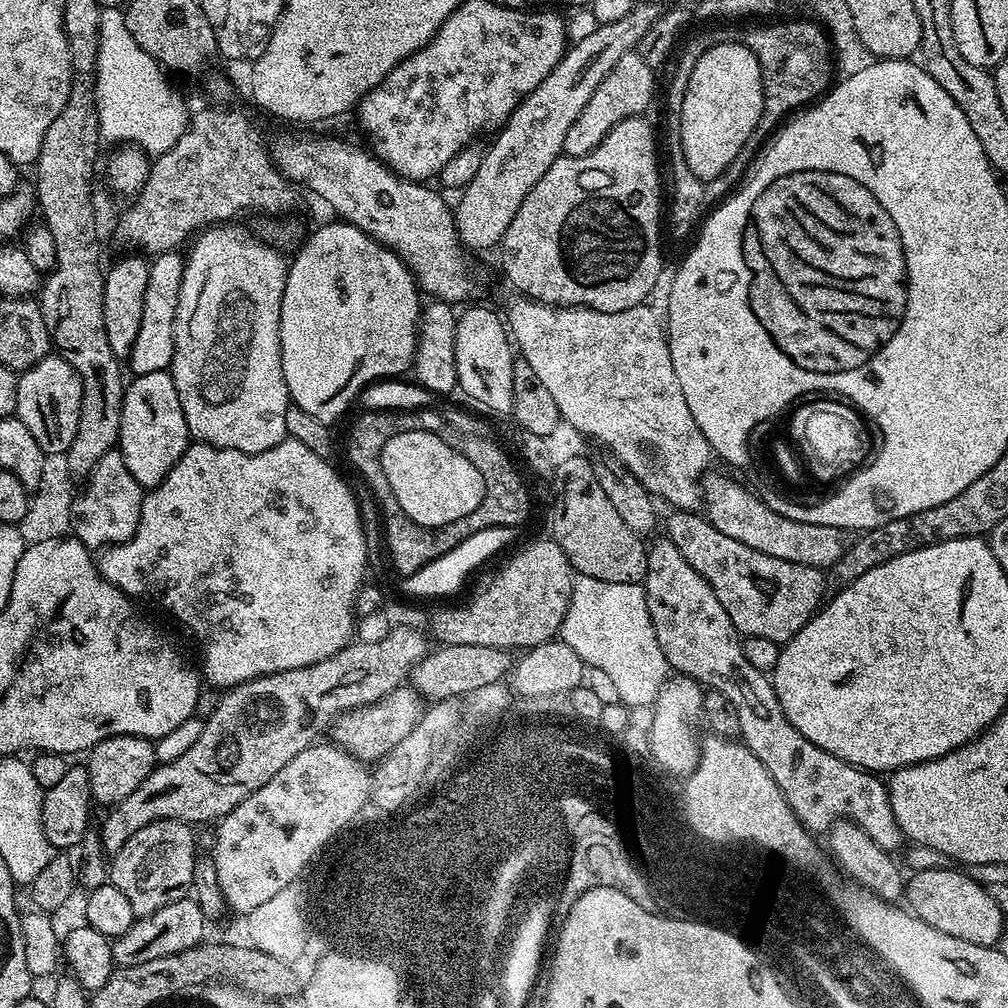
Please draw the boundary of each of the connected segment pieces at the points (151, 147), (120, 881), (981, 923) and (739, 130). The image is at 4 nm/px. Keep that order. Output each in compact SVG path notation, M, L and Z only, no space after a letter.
M101 8L98 26L98 54L94 87L101 141L120 146L138 146L139 151L155 158L182 138L188 128L190 111L176 88L167 80L165 69L126 30L120 8Z
M159 820L150 822L142 830L138 830L132 838L110 860L110 883L118 886L126 898L130 898L130 906L134 906L134 914L139 917L151 916L168 903L189 895L193 887L195 864L198 859L196 852L196 836L193 825L184 824L181 820Z
M934 869L912 872L906 880L907 900L907 907L912 915L934 926L934 930L942 930L942 934L954 934L954 938L962 938L976 945L997 945L1006 926L1004 913L994 902L994 898L964 870Z
M747 43L716 44L706 50L694 72L682 101L681 138L686 166L702 182L718 178L743 148L743 144L758 126L763 112L762 74L758 58Z

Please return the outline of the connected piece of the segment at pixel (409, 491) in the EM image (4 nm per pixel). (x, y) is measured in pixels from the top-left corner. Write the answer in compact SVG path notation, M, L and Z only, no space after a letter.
M425 428L422 430L410 430L402 434L394 434L382 446L382 470L386 474L388 488L394 490L394 498L398 498L398 506L414 522L418 522L424 528L437 528L446 526L458 518L466 518L478 506L484 497L484 482L480 469L474 466L470 458L466 458L459 447L450 445L444 441L445 437L439 432L428 432Z

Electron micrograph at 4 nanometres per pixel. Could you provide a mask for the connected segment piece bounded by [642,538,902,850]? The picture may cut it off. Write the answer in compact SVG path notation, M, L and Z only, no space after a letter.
M660 538L656 545L649 547L648 551L648 573L645 574L642 583L646 605L649 606L650 620L653 622L654 632L657 634L658 643L665 655L669 669L673 673L688 676L705 689L712 689L722 694L728 699L731 706L738 712L738 722L740 723L740 733L742 743L770 770L770 778L782 790L790 810L804 824L805 828L813 834L827 833L828 829L838 820L853 820L878 846L889 850L896 850L902 841L902 833L898 822L894 818L894 810L890 806L888 789L885 781L879 775L855 768L853 764L842 762L842 758L834 758L834 754L826 754L814 742L802 738L794 726L786 718L778 698L774 694L774 686L771 679L765 673L754 670L750 662L746 662L744 653L744 642L739 632L737 632L734 622L730 622L730 614L722 610L722 602L710 590L710 582L682 558L682 550L674 546L666 538Z

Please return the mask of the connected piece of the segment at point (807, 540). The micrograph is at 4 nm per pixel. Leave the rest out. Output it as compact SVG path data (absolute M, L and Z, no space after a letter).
M715 470L709 471L703 477L702 500L706 508L708 504L706 518L718 530L722 530L722 534L743 542L750 546L750 550L770 554L770 558L782 558L786 562L798 562L802 566L814 566L821 570L831 569L832 565L838 562L838 558L846 554L850 543L849 529L818 526L786 518L770 506L766 506L766 502L760 499L755 491L745 488L738 481L731 480Z

